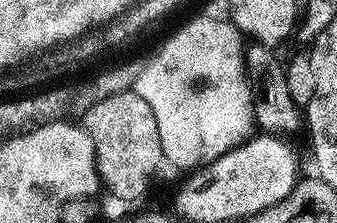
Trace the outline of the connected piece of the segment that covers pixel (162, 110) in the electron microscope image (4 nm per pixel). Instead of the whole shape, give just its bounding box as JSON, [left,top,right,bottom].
[133,16,256,169]

